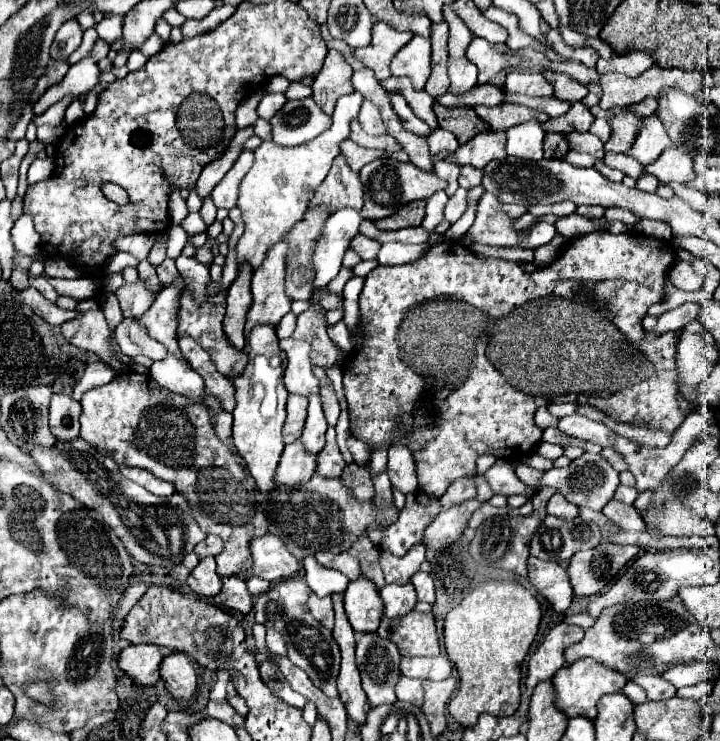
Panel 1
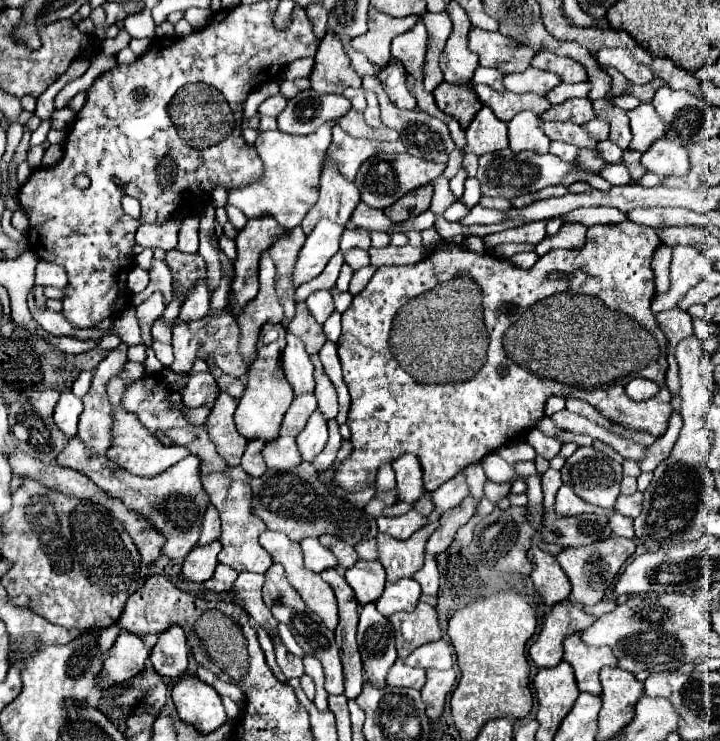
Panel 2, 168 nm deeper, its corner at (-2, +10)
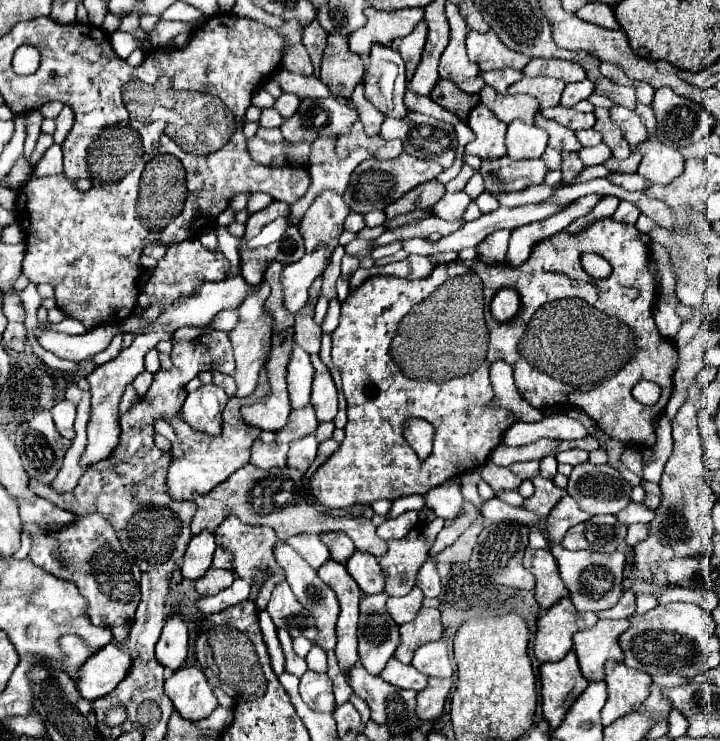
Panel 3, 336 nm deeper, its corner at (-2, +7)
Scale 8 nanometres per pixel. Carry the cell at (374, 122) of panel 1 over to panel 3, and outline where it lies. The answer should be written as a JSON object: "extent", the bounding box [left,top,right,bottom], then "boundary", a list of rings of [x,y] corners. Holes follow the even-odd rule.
{"extent":[351,83,385,135],"boundary":[[[359,83],[351,95],[351,101],[355,103],[355,109],[359,113],[359,119],[361,123],[365,125],[365,133],[367,135],[377,135],[379,133],[379,127],[385,119],[385,115],[381,111],[377,111],[377,107],[373,107],[373,103],[365,97],[363,93],[363,83]]]}

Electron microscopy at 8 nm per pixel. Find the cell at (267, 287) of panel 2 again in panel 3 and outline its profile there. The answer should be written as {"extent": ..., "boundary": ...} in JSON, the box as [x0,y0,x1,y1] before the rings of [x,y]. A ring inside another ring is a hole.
{"extent":[229,281,273,397],"boundary":[[[267,281],[261,283],[259,291],[249,295],[241,307],[237,307],[239,313],[239,323],[233,331],[229,331],[229,339],[233,345],[233,353],[235,353],[235,375],[233,379],[237,381],[237,397],[249,397],[255,389],[257,389],[257,381],[259,381],[259,371],[263,369],[267,355],[269,355],[269,343],[271,343],[271,333],[273,333],[273,317],[267,313],[265,309],[265,301],[271,293],[271,287]]]}

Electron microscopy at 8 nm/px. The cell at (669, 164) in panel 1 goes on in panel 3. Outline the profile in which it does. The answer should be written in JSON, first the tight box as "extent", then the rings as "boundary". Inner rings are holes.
{"extent":[637,139,683,185],"boundary":[[[657,139],[641,143],[637,151],[643,155],[637,173],[643,175],[649,183],[667,185],[683,173],[683,155]]]}

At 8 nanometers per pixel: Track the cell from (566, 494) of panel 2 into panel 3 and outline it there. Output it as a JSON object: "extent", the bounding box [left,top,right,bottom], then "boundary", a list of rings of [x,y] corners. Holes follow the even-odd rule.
{"extent":[547,495,591,543],"boundary":[[[565,495],[555,507],[553,511],[547,515],[547,523],[549,523],[549,533],[551,533],[551,539],[555,543],[561,543],[563,535],[567,533],[569,527],[577,525],[577,523],[583,523],[587,521],[591,515],[581,511],[577,501],[571,497],[571,495]]]}

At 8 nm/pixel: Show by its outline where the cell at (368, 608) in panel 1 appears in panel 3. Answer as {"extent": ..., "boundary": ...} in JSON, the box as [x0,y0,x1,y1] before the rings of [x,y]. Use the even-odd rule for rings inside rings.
{"extent":[345,551,385,595],"boundary":[[[355,551],[345,567],[347,567],[349,575],[355,579],[355,583],[359,585],[363,595],[383,593],[385,577],[383,577],[383,571],[379,567],[377,557],[369,555],[369,553]]]}

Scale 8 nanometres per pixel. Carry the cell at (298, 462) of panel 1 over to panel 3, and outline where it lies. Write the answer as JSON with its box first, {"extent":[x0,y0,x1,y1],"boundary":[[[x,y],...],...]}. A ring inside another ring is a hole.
{"extent":[251,441,289,469],"boundary":[[[255,441],[251,447],[251,465],[259,469],[271,469],[271,467],[285,467],[287,465],[287,451],[289,445],[285,443],[261,443]]]}

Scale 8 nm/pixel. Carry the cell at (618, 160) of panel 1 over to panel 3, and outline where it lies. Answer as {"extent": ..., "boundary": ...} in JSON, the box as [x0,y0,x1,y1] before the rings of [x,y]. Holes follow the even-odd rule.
{"extent":[579,143,611,165],"boundary":[[[599,143],[595,147],[583,147],[579,151],[579,157],[583,165],[601,165],[611,157],[611,149],[605,143]]]}

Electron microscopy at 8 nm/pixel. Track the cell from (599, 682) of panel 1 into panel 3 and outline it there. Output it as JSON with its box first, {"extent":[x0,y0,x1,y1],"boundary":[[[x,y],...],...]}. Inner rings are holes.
{"extent":[573,619,627,683],"boundary":[[[599,619],[593,629],[577,631],[573,635],[573,651],[577,655],[581,673],[589,683],[603,681],[605,661],[623,661],[623,651],[617,643],[617,637],[627,627],[627,619]]]}

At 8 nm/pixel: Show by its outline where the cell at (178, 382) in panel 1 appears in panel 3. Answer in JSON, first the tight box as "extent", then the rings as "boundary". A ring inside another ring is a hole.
{"extent":[183,383,229,435],"boundary":[[[213,383],[201,385],[187,395],[183,403],[183,421],[197,431],[217,435],[217,431],[221,431],[221,411],[225,409],[227,399],[229,397],[221,387]]]}

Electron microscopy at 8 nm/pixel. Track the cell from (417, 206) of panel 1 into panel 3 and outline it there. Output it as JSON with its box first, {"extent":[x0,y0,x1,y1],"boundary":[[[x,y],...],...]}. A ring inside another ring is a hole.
{"extent":[385,179,445,219],"boundary":[[[437,179],[417,185],[415,189],[405,193],[397,203],[389,205],[385,209],[385,215],[387,215],[387,219],[393,219],[401,213],[409,213],[415,209],[431,209],[443,197],[443,193],[445,193],[445,185],[439,183]]]}

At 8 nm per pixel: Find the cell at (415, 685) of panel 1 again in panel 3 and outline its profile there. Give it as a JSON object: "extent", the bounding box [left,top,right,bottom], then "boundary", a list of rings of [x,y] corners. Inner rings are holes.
{"extent":[381,657,427,691],"boundary":[[[395,657],[387,663],[385,671],[381,673],[381,679],[399,687],[399,689],[413,689],[421,691],[427,687],[427,675],[419,673],[413,665],[403,665]]]}

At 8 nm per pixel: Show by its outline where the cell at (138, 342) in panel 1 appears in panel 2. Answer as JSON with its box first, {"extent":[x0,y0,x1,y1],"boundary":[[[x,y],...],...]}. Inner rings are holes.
{"extent":[153,340,173,364],"boundary":[[[153,340],[153,350],[155,350],[155,356],[161,360],[161,364],[171,364],[173,362],[173,350],[169,344],[161,344],[157,340]]]}

